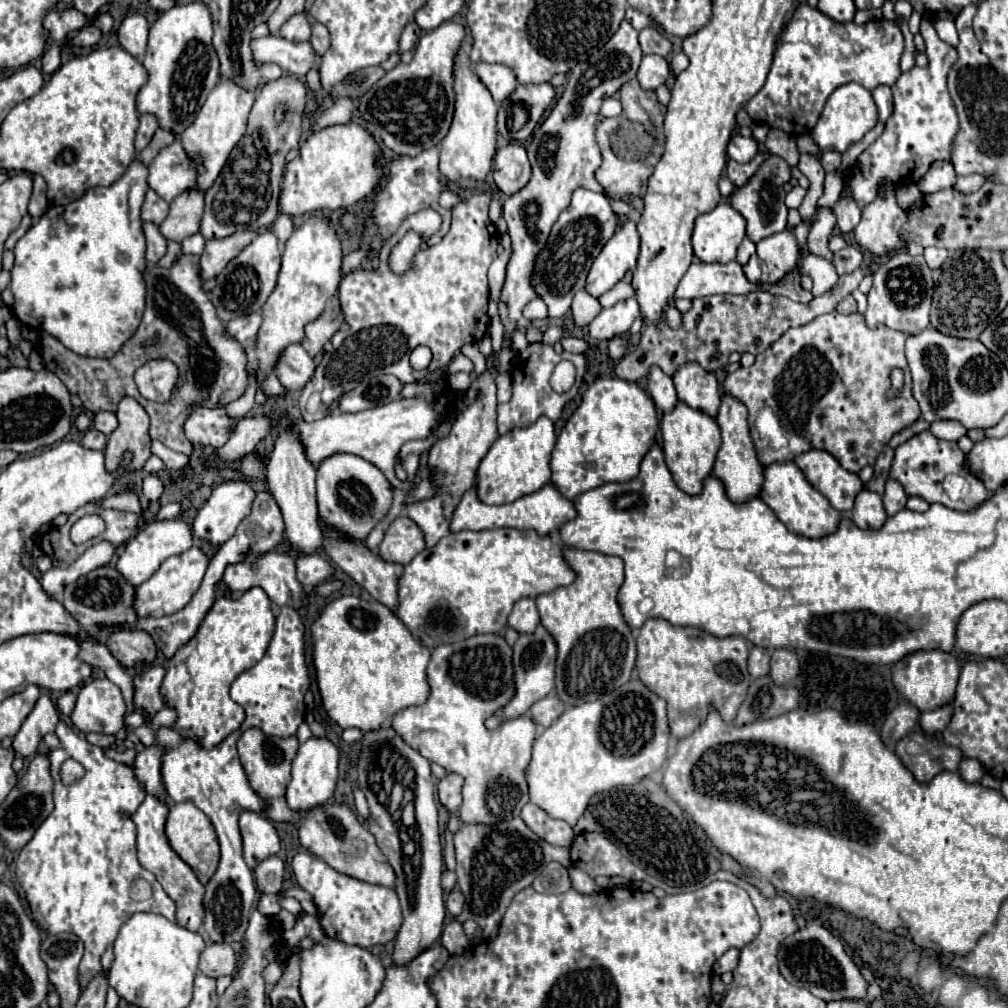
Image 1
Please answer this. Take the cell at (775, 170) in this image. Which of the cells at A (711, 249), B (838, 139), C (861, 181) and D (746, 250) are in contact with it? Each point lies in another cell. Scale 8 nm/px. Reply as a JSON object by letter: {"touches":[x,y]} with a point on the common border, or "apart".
{"A":{"touches":[741,214]},"B":"apart","C":"apart","D":{"touches":[750,240]}}

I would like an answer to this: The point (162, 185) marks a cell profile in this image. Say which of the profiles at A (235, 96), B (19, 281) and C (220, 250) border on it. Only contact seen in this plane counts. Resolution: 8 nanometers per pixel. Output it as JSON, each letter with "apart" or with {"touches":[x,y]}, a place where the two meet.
{"A":{"touches":[190,161]},"B":{"touches":[147,176]},"C":"apart"}

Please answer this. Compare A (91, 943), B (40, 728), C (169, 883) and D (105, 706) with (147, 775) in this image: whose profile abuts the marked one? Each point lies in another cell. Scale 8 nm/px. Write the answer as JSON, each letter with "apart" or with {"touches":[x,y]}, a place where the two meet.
{"A":{"touches":[137,780]},"B":"apart","C":{"touches":[158,798]},"D":"apart"}

